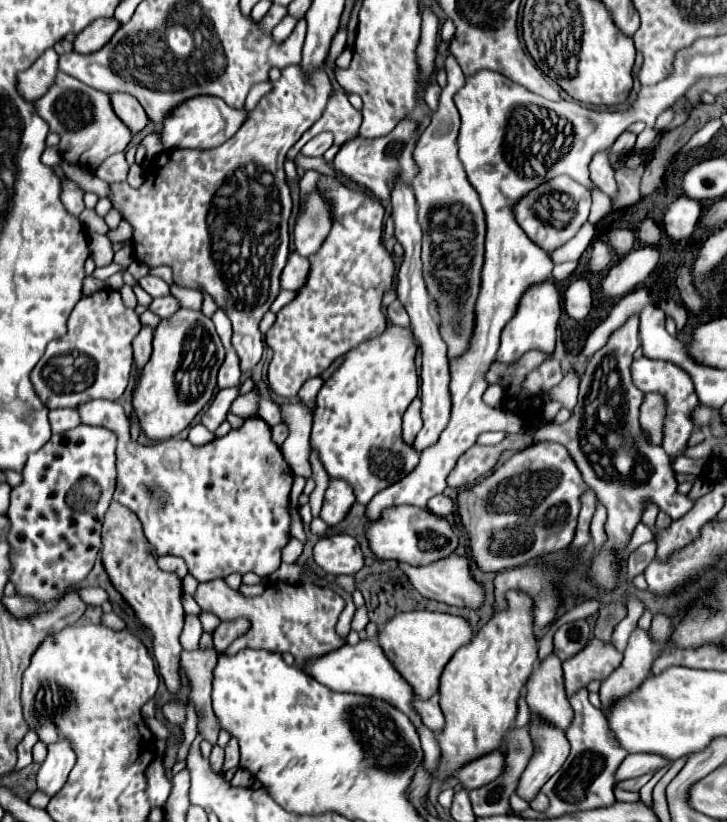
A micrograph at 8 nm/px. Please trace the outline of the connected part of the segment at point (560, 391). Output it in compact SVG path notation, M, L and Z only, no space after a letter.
M571 367L571 371L563 377L563 381L555 385L549 393L551 393L551 399L563 403L563 407L567 407L573 413L573 407L577 403L577 389L579 389L579 379L575 369Z

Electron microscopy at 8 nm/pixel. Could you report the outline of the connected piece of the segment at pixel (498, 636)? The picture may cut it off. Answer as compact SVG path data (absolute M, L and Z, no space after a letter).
M511 589L505 593L505 601L505 609L493 613L443 669L439 695L447 723L439 737L441 765L437 779L447 779L449 769L457 769L461 761L497 749L517 717L519 693L537 661L537 637L533 633L533 599L525 591Z

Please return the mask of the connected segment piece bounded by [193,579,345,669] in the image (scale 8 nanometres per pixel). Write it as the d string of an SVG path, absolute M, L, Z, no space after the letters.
M213 579L207 583L199 583L193 597L201 609L215 613L221 621L239 617L247 617L251 621L251 629L243 637L235 639L223 651L225 655L235 655L237 651L247 647L275 653L291 653L295 657L295 665L301 669L301 661L305 661L305 657L329 653L329 649L337 649L345 643L345 639L337 637L335 633L335 623L339 613L345 609L345 599L333 589L309 583L273 583L273 593L271 587L267 587L263 595L245 597L241 591L231 589L225 579Z

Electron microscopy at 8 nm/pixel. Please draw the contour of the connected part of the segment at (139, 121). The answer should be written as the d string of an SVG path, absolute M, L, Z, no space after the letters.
M113 93L111 95L111 105L113 105L113 111L117 113L117 117L129 127L129 131L133 135L147 127L149 117L141 109L141 105L135 97L129 97L127 93Z

